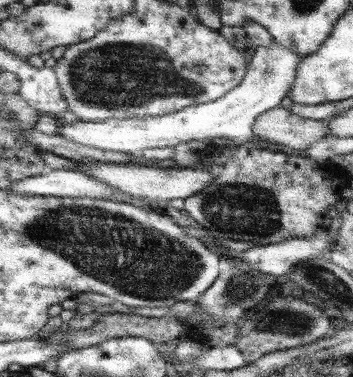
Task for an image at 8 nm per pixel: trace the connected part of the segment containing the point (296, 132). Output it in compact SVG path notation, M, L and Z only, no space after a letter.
M280 106L266 110L252 124L253 135L293 150L305 150L328 135L327 120L305 120Z

